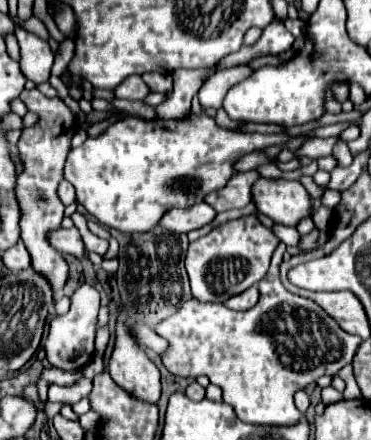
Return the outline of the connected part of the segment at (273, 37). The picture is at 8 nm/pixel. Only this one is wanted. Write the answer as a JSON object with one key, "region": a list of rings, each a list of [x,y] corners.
{"region":[[[271,22],[267,28],[263,28],[261,38],[253,46],[247,46],[249,48],[247,52],[235,52],[225,56],[221,60],[221,68],[229,68],[241,62],[251,62],[259,56],[279,56],[287,52],[291,46],[293,46],[293,36],[287,32],[287,28],[281,22]]]}

